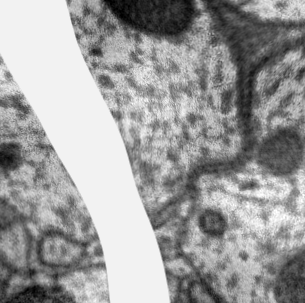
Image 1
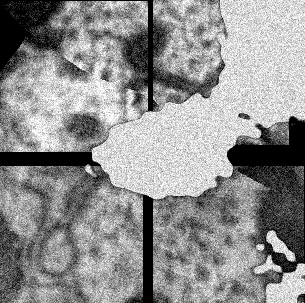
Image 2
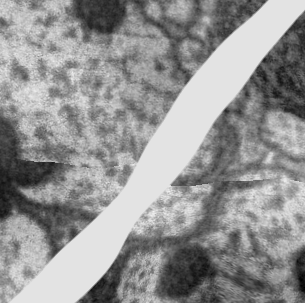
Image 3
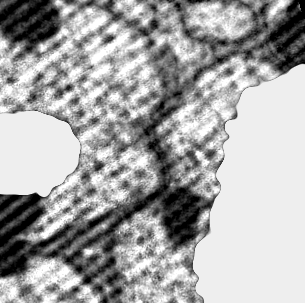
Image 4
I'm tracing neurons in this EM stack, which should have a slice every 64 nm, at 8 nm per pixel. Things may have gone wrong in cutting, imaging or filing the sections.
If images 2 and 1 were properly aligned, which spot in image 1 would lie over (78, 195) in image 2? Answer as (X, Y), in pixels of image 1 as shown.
(159, 218)

